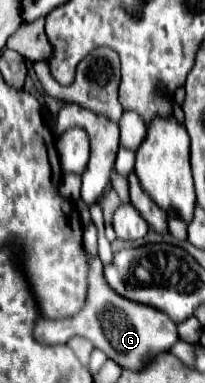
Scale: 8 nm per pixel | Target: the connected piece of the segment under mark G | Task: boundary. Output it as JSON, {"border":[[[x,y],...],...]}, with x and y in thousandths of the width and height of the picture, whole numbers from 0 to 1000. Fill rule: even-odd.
{"border":[[[439,577],[429,598],[410,603],[410,640],[420,655],[439,661],[429,692],[439,692],[439,765],[429,765],[429,791],[410,796],[410,812],[390,822],[361,822],[351,833],[185,833],[166,849],[166,885],[205,901],[273,901],[273,896],[322,896],[351,875],[410,875],[459,896],[459,906],[498,911],[537,937],[585,948],[595,958],[693,958],[780,916],[820,916],[849,890],[859,890],[859,843],[790,812],[693,796],[663,786],[634,786],[527,744],[507,728],[507,692],[478,676],[468,655],[468,624],[478,624],[473,598]]]}

